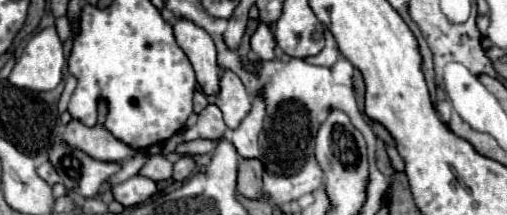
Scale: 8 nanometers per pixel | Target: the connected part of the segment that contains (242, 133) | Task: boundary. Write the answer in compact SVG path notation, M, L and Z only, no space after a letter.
M257 93L253 97L253 109L243 119L243 123L227 133L241 157L259 157L257 137L263 129L263 117L265 117L265 97L263 93Z

